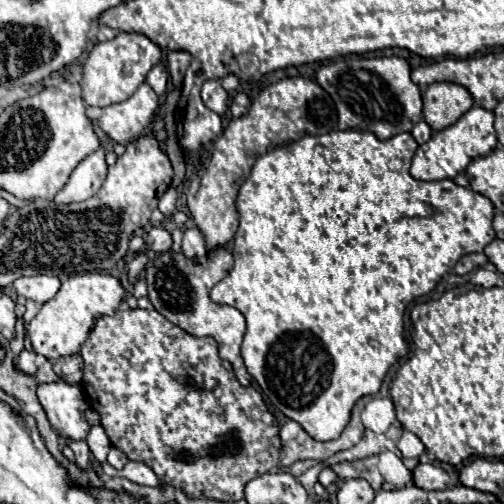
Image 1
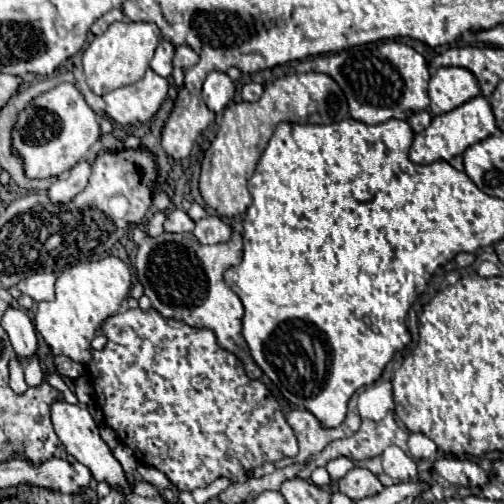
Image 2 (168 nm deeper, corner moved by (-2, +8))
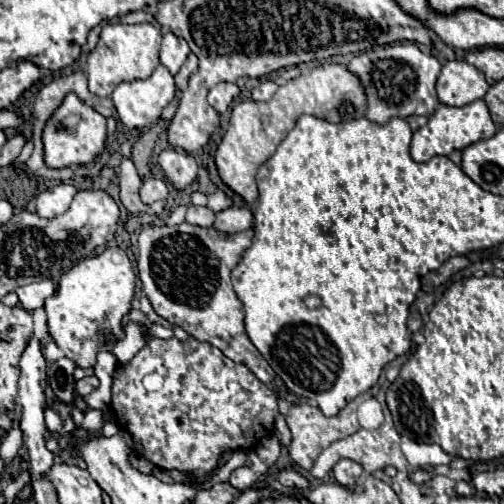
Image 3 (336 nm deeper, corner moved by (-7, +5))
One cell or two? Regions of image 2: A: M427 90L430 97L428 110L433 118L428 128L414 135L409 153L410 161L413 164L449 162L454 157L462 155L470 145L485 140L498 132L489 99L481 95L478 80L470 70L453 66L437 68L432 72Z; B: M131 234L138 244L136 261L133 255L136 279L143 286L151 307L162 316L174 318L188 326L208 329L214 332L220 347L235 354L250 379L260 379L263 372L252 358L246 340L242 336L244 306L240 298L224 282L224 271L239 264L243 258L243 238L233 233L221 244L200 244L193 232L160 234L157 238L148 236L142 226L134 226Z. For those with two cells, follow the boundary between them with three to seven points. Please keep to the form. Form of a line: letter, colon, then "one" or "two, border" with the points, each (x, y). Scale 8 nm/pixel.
A: two, border (480, 95), (475, 95), (449, 111), (433, 117)
B: one

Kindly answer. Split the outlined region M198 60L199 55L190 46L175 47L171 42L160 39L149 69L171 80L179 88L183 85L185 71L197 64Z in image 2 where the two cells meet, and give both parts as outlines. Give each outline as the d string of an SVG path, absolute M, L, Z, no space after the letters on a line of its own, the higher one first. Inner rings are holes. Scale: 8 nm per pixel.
M160 39L157 48L155 48L154 56L150 61L149 69L154 70L156 74L170 80L173 69L173 57L175 53L175 46L167 41Z
M177 46L173 57L173 69L170 80L172 84L181 87L185 71L198 63L199 55L190 46Z

